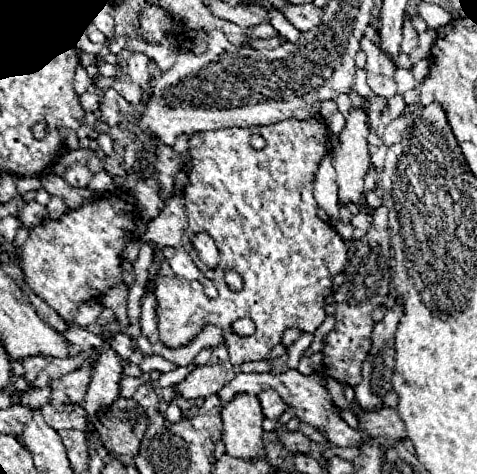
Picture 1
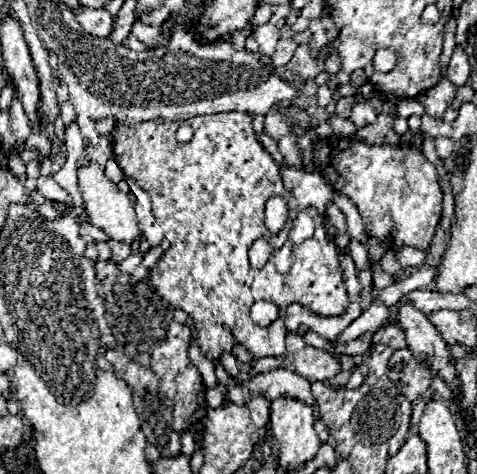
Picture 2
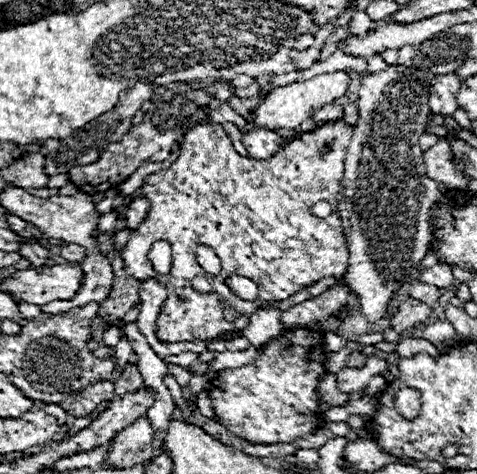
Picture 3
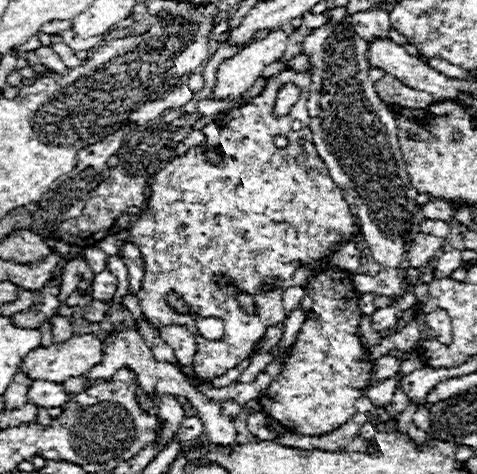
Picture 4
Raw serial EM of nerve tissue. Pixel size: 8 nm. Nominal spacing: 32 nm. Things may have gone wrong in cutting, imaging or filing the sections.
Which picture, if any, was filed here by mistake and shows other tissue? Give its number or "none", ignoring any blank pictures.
none

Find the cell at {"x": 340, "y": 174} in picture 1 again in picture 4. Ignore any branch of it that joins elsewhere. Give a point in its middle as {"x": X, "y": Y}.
{"x": 236, "y": 76}

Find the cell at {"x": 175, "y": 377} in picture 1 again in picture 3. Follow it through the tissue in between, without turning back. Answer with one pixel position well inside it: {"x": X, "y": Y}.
{"x": 123, "y": 351}

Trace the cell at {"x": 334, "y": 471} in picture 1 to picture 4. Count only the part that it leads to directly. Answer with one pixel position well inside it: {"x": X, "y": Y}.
{"x": 1, "y": 292}

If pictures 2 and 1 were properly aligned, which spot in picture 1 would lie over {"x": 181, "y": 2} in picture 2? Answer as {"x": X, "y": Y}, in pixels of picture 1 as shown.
{"x": 208, "y": 7}

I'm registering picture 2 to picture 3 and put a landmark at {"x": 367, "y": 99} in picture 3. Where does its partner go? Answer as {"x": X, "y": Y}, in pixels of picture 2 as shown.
{"x": 92, "y": 106}

